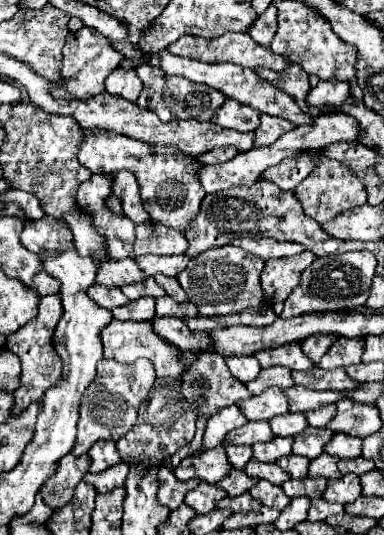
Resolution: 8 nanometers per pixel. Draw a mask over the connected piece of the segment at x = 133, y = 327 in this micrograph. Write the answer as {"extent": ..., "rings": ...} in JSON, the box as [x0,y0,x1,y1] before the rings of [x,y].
{"extent":[102,319,182,377],"rings":[[[112,319],[104,329],[102,329],[102,343],[104,343],[104,357],[116,359],[120,363],[134,363],[136,359],[144,357],[152,361],[156,375],[158,377],[178,377],[182,373],[182,361],[180,361],[180,351],[160,339],[158,335],[152,333],[152,325],[148,321],[138,323],[138,321],[118,321]]]}

